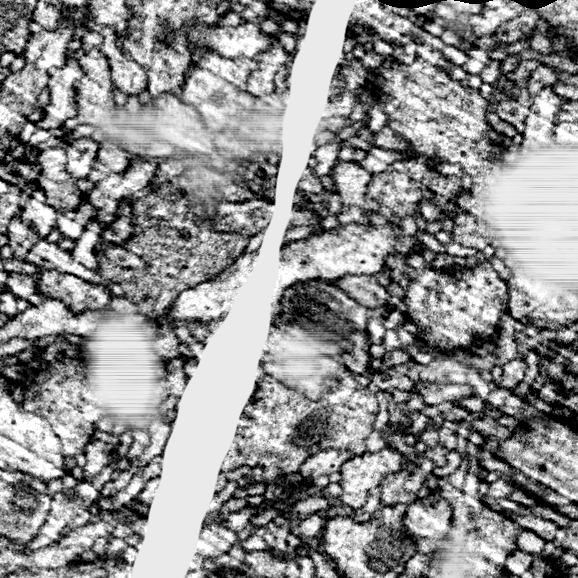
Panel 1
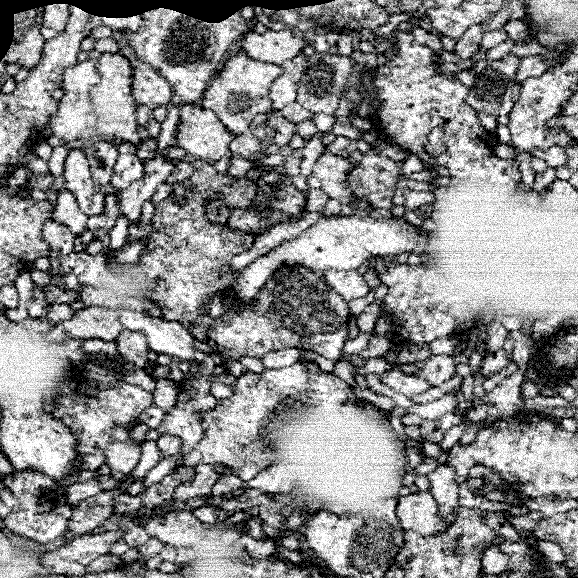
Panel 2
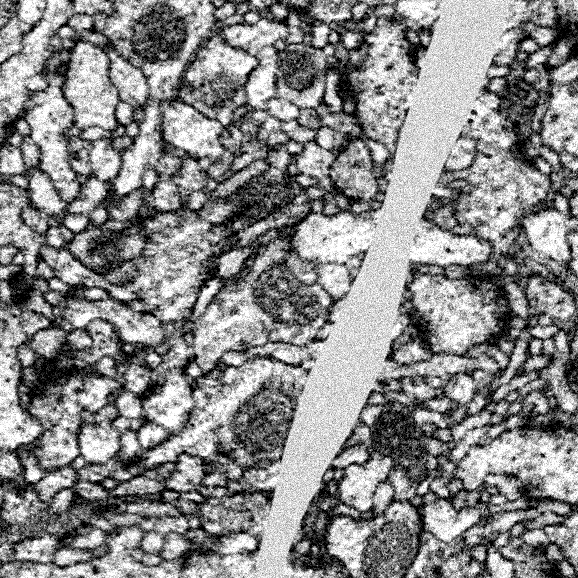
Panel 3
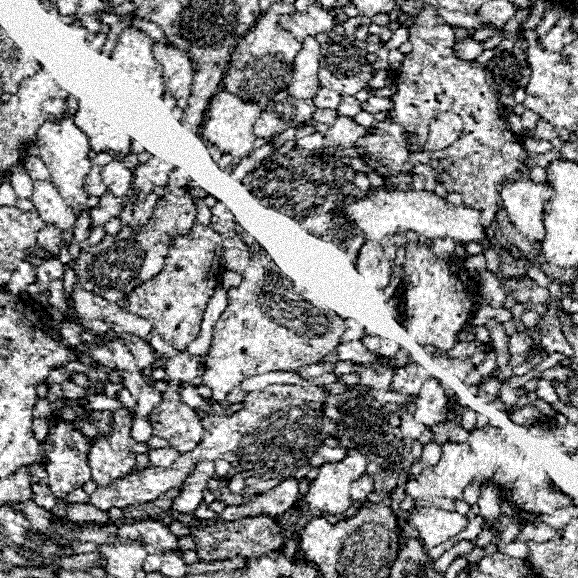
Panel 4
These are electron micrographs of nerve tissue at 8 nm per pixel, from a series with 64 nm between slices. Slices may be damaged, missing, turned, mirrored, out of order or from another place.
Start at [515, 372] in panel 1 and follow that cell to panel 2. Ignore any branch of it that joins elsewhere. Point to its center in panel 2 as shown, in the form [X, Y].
[493, 364]

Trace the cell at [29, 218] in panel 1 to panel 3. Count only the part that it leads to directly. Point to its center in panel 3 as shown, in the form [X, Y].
[42, 195]

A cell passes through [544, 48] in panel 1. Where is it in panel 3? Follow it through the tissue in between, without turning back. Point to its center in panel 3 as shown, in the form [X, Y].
[545, 37]

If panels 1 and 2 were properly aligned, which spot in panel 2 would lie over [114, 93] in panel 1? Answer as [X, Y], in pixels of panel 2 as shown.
[130, 98]

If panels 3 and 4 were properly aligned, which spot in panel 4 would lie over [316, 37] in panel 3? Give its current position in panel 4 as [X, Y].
[357, 29]

